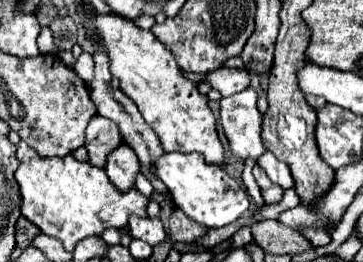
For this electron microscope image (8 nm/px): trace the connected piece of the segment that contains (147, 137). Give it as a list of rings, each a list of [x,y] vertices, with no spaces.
[[[96,50],[96,52],[94,52],[94,62],[96,62],[96,68],[94,68],[94,80],[92,80],[92,84],[90,84],[90,96],[92,96],[92,100],[94,100],[96,108],[98,108],[98,114],[100,114],[100,116],[106,116],[106,118],[110,118],[110,120],[114,120],[114,122],[120,126],[120,132],[124,134],[124,142],[134,148],[134,152],[136,152],[136,156],[138,156],[138,160],[140,160],[140,164],[142,164],[142,174],[152,182],[152,186],[156,188],[156,192],[164,196],[168,190],[166,190],[166,186],[164,186],[160,180],[156,180],[156,172],[154,172],[154,166],[152,166],[152,160],[156,160],[156,158],[164,152],[162,146],[160,146],[160,140],[158,140],[156,134],[146,126],[146,122],[144,122],[144,118],[140,116],[136,104],[134,104],[130,98],[126,98],[122,92],[114,92],[114,88],[110,86],[112,74],[110,74],[110,70],[108,70],[108,58],[106,58],[104,50]]]

